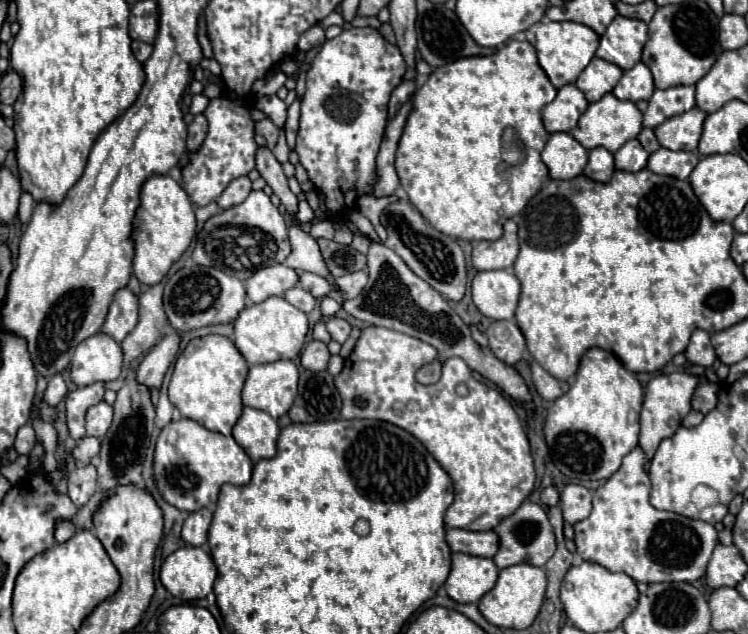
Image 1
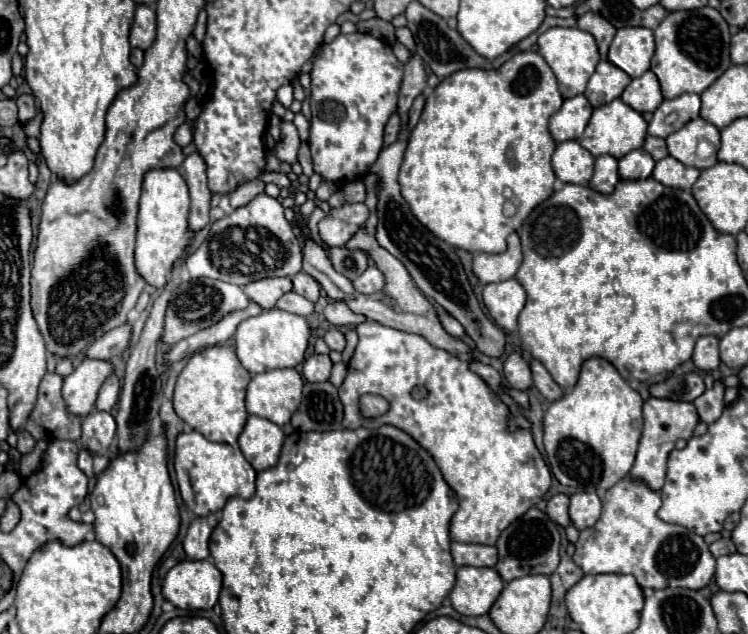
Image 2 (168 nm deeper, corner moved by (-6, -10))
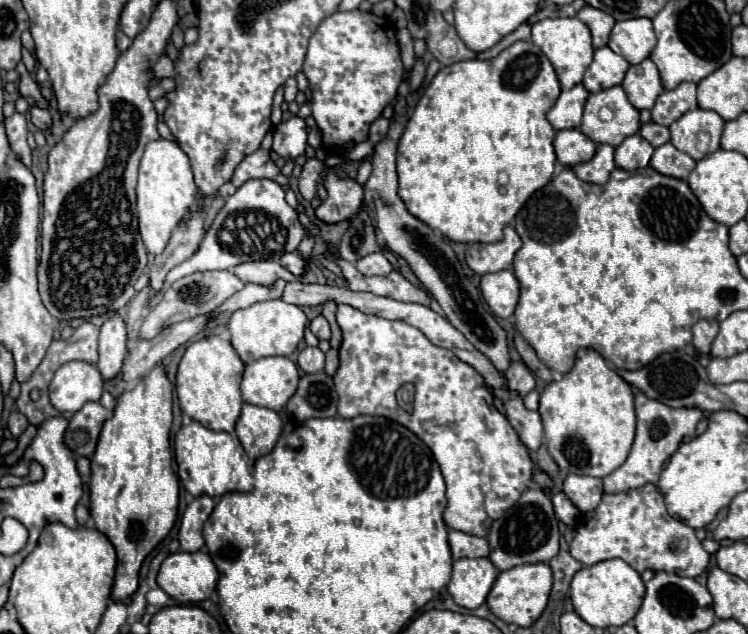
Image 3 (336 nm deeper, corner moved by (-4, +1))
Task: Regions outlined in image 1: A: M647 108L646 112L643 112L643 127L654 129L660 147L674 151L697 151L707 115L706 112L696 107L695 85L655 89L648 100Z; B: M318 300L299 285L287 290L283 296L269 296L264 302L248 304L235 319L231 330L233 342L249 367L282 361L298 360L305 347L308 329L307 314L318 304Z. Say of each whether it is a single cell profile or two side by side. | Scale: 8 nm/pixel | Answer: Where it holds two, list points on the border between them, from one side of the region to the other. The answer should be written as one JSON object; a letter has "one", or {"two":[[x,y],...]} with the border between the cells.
{"A":{"two":[[695,107],[672,115],[653,128]]},"B":{"two":[[282,297],[294,306],[306,314]]}}

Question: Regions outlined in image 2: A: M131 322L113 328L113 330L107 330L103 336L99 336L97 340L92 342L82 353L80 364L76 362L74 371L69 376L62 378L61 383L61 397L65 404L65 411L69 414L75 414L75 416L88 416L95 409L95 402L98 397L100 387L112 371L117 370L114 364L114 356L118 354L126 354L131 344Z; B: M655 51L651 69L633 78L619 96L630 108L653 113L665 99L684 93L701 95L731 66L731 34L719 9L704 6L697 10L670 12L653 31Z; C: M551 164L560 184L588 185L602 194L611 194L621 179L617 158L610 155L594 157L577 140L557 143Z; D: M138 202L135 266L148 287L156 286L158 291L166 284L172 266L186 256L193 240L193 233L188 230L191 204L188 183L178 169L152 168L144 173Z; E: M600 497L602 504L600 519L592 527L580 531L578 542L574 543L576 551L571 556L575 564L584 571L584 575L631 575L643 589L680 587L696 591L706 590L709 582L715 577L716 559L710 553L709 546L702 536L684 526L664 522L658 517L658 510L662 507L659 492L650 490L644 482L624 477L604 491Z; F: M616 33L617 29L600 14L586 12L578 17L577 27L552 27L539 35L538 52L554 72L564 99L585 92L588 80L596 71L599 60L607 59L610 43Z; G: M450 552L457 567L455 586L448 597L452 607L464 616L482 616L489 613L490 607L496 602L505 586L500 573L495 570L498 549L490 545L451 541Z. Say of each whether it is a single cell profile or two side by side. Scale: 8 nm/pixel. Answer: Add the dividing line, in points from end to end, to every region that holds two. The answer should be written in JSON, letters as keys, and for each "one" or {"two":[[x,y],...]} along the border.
{"A":{"two":[[82,357],[98,359],[113,362]]},"B":{"two":[[651,69],[658,80],[661,94],[665,98]]},"C":{"two":[[595,157],[593,171],[587,181],[588,184]]},"D":"one","E":"one","F":{"two":[[576,27],[584,29],[593,38],[601,58]]},"G":{"two":[[457,567],[462,565],[494,567]]}}

